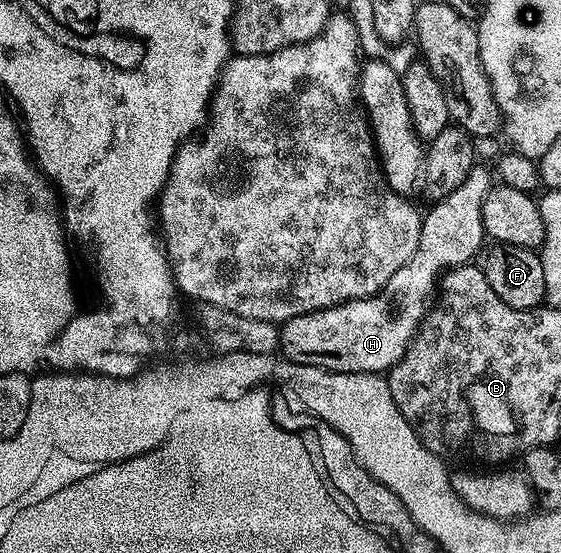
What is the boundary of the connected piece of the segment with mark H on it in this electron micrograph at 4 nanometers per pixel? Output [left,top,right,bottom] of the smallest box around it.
[280,163,494,374]

